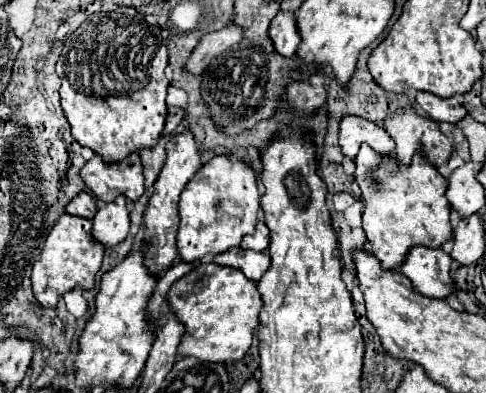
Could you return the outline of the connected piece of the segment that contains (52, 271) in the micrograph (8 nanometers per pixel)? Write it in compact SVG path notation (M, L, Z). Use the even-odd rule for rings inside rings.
M79 192L67 206L65 212L53 230L47 236L47 242L41 250L41 258L33 264L31 272L31 284L33 294L41 306L55 306L55 302L73 288L91 290L95 286L95 274L101 268L103 258L103 246L93 240L91 234L91 218L95 216L95 198L87 192ZM71 214L71 216L69 216ZM79 216L79 218L77 218ZM87 218L87 220L85 220Z

